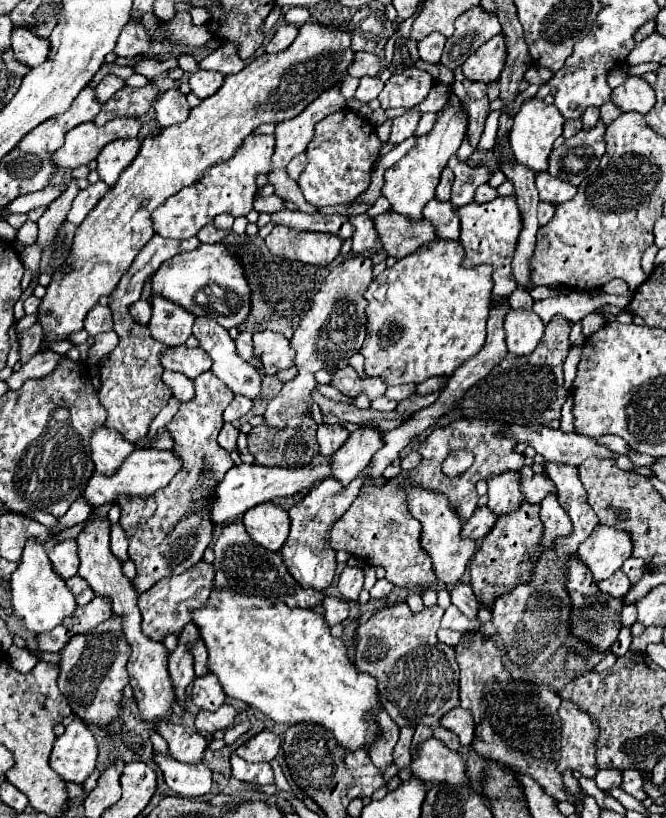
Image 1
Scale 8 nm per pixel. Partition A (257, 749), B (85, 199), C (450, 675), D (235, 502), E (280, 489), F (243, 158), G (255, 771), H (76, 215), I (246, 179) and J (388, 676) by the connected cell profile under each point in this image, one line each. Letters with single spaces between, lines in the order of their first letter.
A
B H
C J
D E
F I
G

